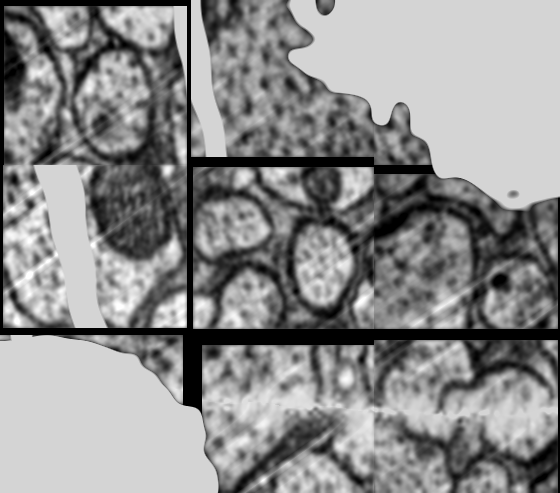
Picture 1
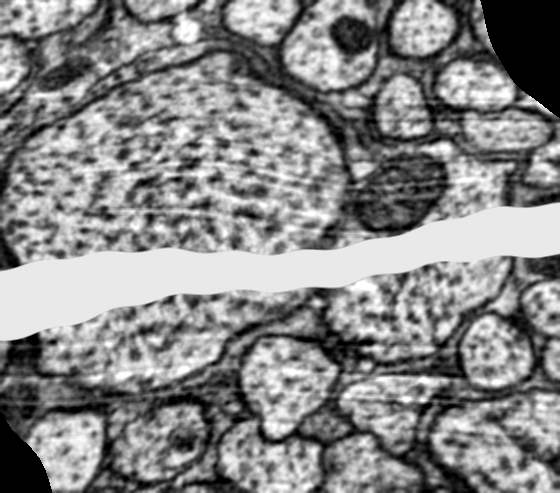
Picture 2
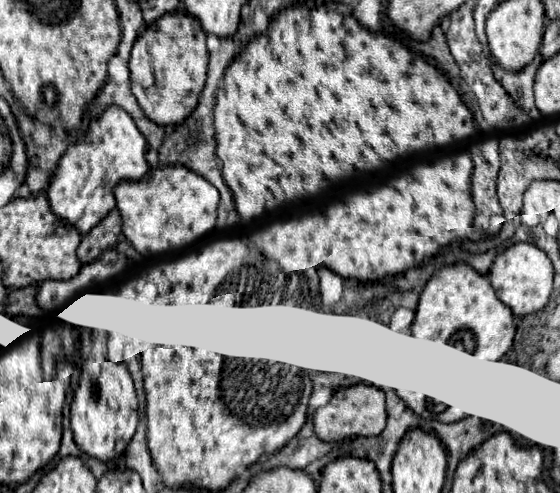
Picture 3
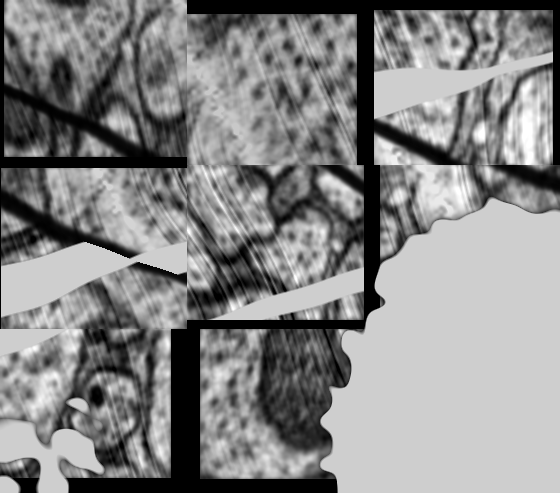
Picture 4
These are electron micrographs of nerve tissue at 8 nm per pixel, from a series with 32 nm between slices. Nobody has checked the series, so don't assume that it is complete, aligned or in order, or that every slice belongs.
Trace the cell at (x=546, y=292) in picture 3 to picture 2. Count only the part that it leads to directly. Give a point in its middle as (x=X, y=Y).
(x=264, y=17)

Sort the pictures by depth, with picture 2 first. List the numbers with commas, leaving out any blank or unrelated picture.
2, 1, 4, 3

